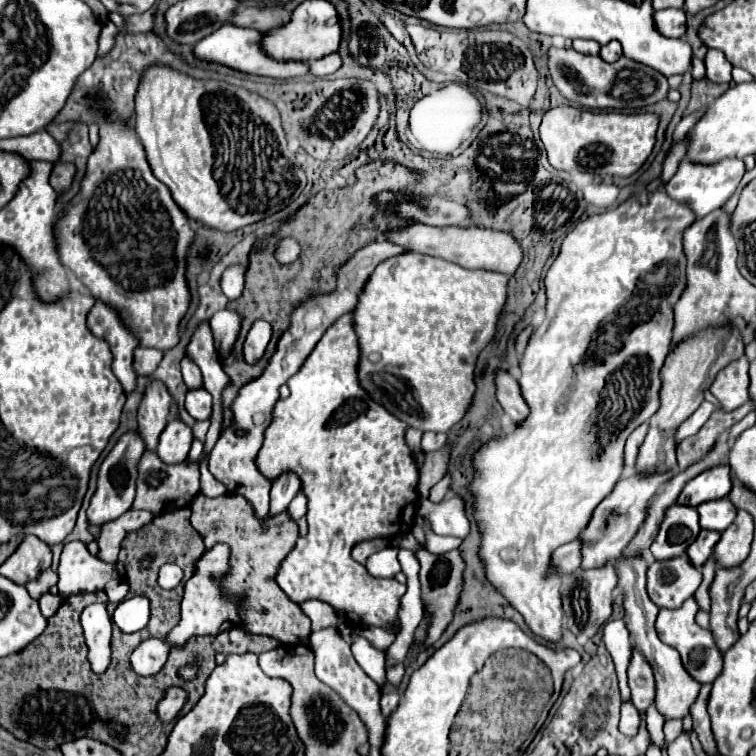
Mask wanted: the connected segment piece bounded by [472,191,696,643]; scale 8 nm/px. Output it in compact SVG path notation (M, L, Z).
M654 191L650 193L646 203L640 203L636 197L626 199L616 209L592 215L584 221L580 221L564 239L560 255L552 263L552 267L546 273L546 317L542 325L538 327L536 335L530 337L530 343L526 347L526 355L520 363L522 377L520 387L524 393L524 399L528 401L532 409L532 417L528 417L528 425L524 429L516 429L512 435L494 439L486 443L480 453L476 453L476 479L472 483L472 493L476 497L476 519L482 531L482 547L480 557L484 559L488 567L488 581L512 601L512 607L520 611L526 625L530 627L532 635L542 639L544 643L558 643L562 639L562 599L560 599L560 577L550 569L550 557L552 551L568 541L574 541L580 535L580 529L588 525L588 517L592 517L592 509L614 489L616 481L622 475L622 451L628 435L632 429L648 421L660 407L660 369L668 355L670 343L672 343L672 329L674 329L674 305L680 299L682 291L686 289L686 255L682 249L682 233L684 229L696 219L694 211L686 203L678 203L668 197L666 191Z

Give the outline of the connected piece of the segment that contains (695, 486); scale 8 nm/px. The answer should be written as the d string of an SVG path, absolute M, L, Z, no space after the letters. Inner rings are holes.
M714 465L686 483L678 497L678 503L698 507L704 501L726 497L730 489L732 489L730 465Z

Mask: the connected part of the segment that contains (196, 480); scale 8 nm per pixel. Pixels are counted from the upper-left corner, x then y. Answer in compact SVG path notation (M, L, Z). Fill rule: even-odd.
M144 453L138 465L138 481L136 481L136 497L132 509L146 509L152 513L168 513L172 509L188 507L192 497L198 495L200 489L200 471L198 463L188 465L186 461L180 465L164 465L156 453Z

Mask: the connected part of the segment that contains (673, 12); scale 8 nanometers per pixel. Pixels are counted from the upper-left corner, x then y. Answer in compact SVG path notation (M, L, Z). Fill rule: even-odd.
M660 9L654 13L656 27L666 37L682 37L686 33L686 13L684 9Z

